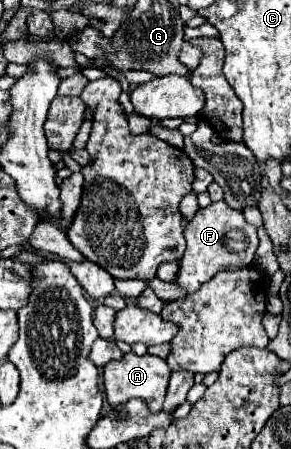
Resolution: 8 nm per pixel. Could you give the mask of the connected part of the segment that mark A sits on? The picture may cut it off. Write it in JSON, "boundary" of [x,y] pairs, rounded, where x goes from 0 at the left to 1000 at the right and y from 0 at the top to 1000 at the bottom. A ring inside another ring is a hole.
{"boundary":[[[443,784],[416,797],[416,806],[375,806],[354,820],[354,842],[361,842],[354,855],[361,855],[368,891],[381,904],[402,904],[402,900],[423,900],[450,886],[498,886],[512,895],[512,909],[526,918],[546,918],[560,909],[560,886],[574,873],[581,833],[588,833],[588,824],[560,797],[519,793],[519,788],[471,793],[471,788]]]}

